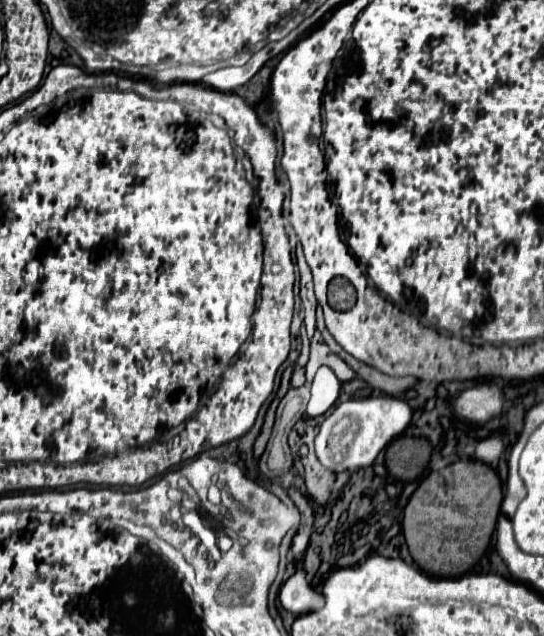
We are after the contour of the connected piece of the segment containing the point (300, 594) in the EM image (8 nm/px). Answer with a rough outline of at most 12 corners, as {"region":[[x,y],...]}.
{"region":[[298,570],[280,590],[280,602],[294,614],[320,610],[324,598]]}

